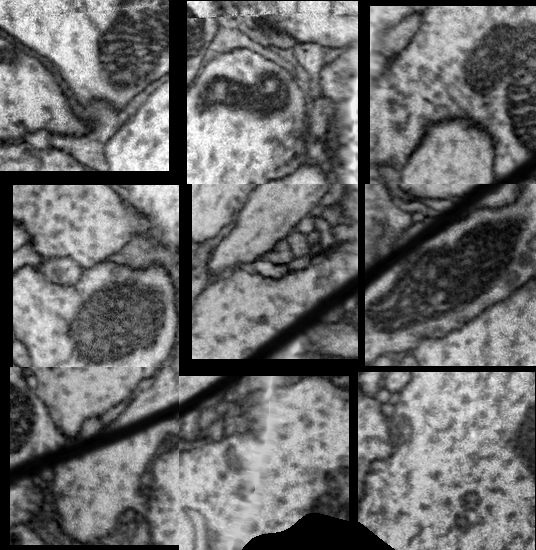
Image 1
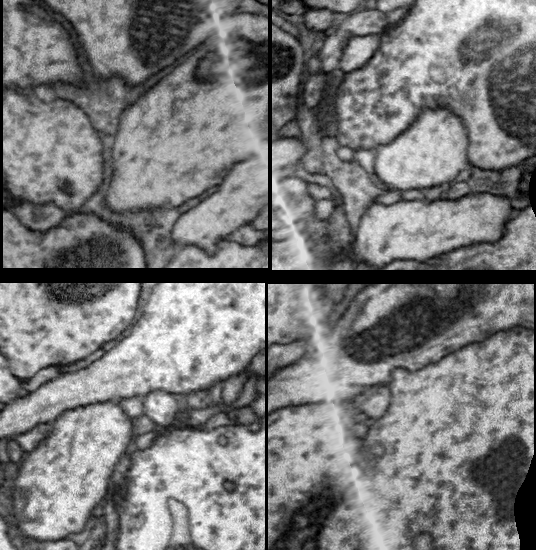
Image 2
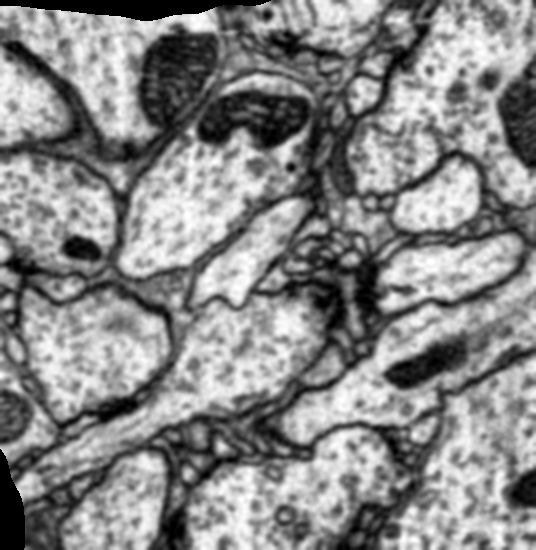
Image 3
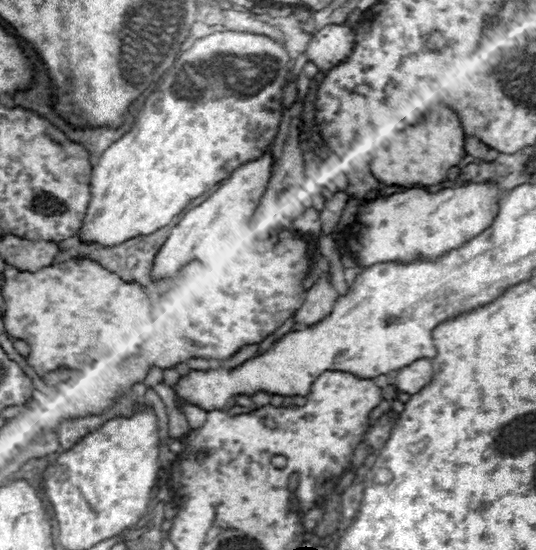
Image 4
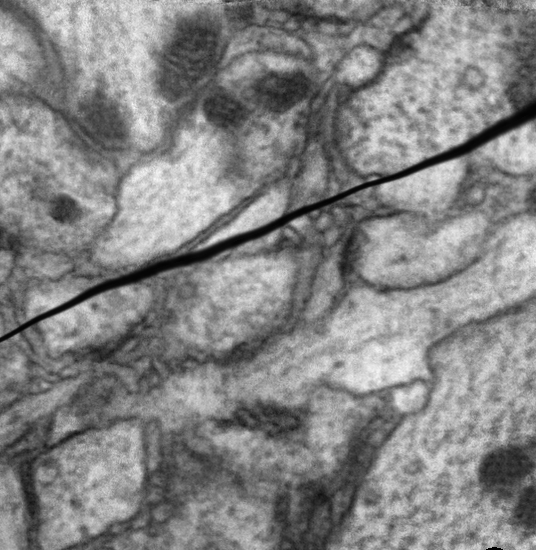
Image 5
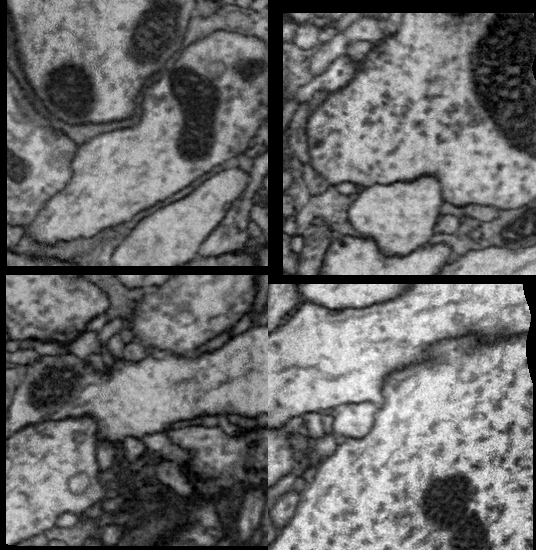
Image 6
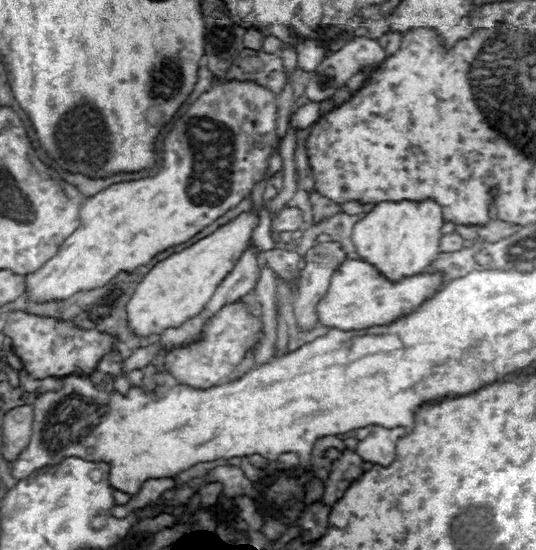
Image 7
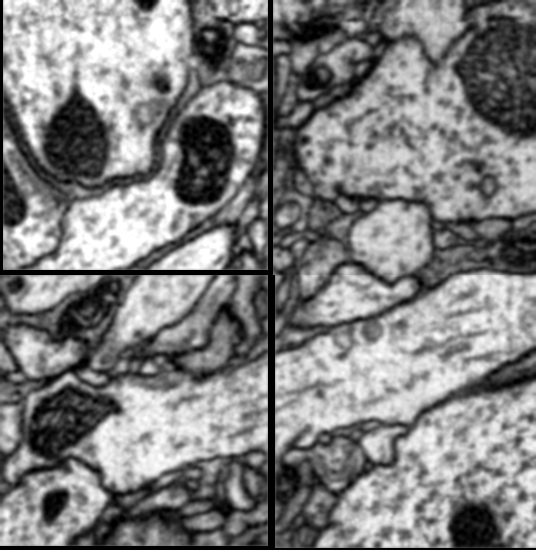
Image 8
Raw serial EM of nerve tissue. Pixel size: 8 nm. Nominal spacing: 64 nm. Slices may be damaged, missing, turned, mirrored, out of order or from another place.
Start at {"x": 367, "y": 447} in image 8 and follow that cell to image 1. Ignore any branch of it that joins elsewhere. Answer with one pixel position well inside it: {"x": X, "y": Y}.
{"x": 399, "y": 377}

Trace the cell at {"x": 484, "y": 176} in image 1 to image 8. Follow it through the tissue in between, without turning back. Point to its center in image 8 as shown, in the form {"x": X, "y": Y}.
{"x": 394, "y": 242}

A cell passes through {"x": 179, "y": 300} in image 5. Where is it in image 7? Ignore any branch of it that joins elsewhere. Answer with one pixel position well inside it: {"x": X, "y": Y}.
{"x": 227, "y": 337}

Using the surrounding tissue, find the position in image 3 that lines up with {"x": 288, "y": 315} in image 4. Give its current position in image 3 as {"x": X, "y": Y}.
{"x": 300, "y": 369}

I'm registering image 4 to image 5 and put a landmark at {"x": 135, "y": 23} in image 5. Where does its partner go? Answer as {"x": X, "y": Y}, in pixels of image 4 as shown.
{"x": 100, "y": 16}

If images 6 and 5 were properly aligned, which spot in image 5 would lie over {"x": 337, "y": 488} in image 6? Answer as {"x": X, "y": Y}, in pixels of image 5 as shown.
{"x": 393, "y": 471}

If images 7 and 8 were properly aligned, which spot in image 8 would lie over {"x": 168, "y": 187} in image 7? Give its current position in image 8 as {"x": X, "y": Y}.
{"x": 162, "y": 184}

